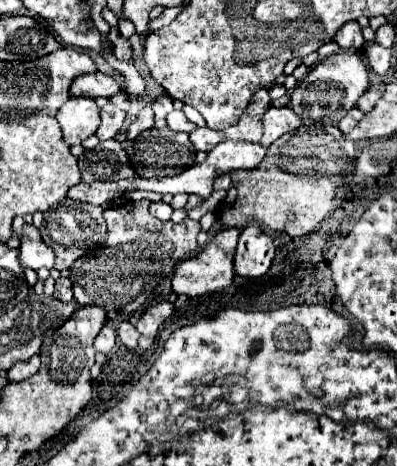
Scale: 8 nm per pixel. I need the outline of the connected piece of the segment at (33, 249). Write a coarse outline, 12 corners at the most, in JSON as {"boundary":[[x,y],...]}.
{"boundary":[[33,224],[21,232],[23,268],[53,268],[55,254]]}

